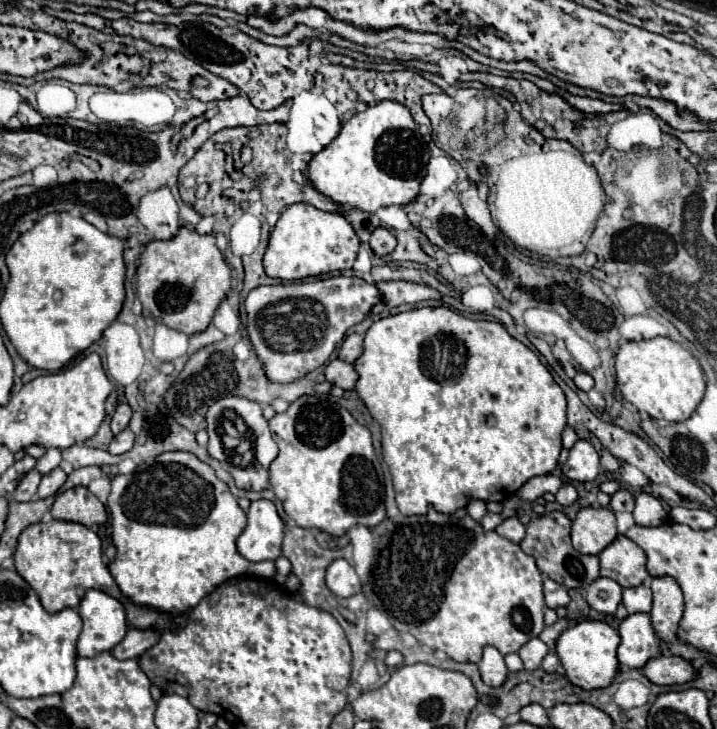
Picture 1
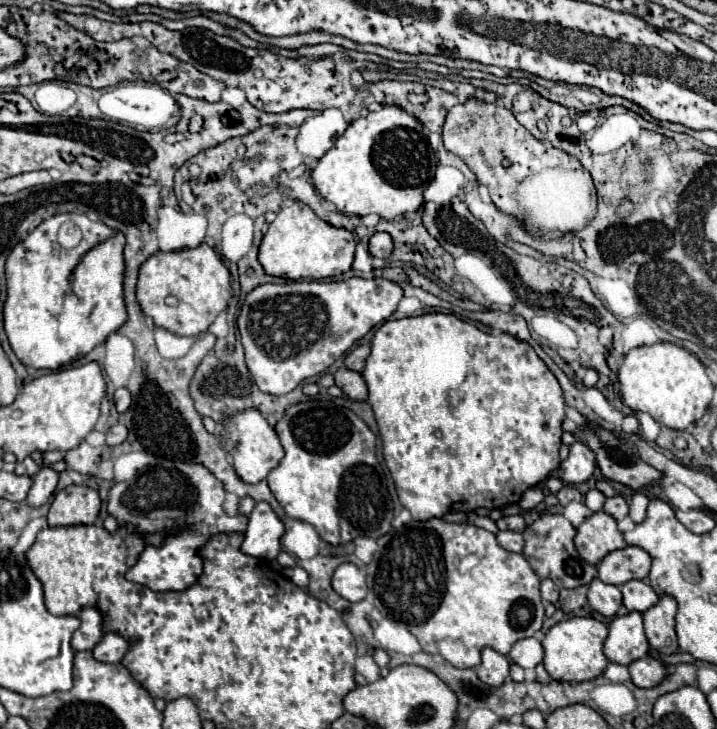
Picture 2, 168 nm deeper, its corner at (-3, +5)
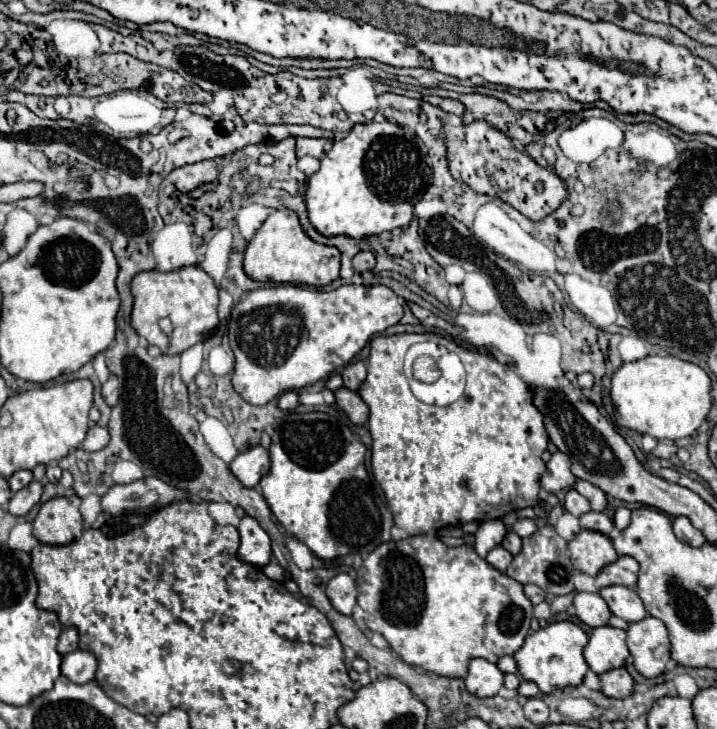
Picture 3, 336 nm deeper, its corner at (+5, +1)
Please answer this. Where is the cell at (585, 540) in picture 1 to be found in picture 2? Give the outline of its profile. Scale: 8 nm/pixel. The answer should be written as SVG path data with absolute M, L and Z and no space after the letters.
M596 512L584 520L574 538L578 554L588 564L598 564L606 554L626 548L624 536L616 526L616 520L610 514Z

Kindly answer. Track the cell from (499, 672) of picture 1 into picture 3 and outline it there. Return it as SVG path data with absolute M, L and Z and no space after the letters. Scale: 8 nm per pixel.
M472 658L470 666L468 666L468 676L464 678L468 692L486 698L486 696L494 696L498 694L498 690L502 688L504 682L504 674L500 672L500 668L484 658Z

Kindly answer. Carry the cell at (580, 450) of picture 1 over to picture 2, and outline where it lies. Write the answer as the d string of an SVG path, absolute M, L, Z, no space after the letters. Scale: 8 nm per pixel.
M574 442L570 446L568 458L560 464L556 476L562 482L568 482L570 486L576 486L576 484L586 482L594 474L594 470L596 470L596 460L592 458L592 452L584 444Z

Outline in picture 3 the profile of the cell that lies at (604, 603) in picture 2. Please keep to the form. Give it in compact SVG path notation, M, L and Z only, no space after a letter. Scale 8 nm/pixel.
M576 592L574 606L576 606L578 618L590 628L608 624L608 618L612 614L608 610L608 604L604 602L604 598L600 598L598 592Z

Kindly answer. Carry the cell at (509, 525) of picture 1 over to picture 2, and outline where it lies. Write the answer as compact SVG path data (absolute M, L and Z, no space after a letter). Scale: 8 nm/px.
M500 532L498 536L496 536L496 540L498 540L498 544L504 548L504 550L508 550L508 552L516 552L516 554L520 554L522 552L522 548L524 548L524 538L522 538L522 534L520 532Z

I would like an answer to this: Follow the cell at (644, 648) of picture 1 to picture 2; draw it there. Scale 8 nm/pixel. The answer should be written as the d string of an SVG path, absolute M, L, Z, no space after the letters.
M630 612L626 616L618 616L608 624L608 638L604 640L604 654L610 662L628 664L638 658L648 656L650 646L644 634L642 614Z

